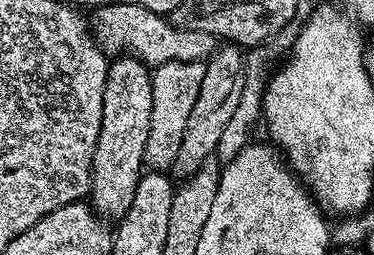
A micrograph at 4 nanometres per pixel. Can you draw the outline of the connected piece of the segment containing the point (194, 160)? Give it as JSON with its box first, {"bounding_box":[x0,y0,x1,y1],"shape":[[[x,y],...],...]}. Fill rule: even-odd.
{"bounding_box":[171,45,245,181],"shape":[[[220,45],[204,63],[202,89],[198,89],[194,109],[190,109],[190,118],[182,133],[182,145],[178,145],[178,157],[171,170],[177,180],[183,181],[189,175],[198,173],[198,169],[216,155],[218,141],[222,141],[222,129],[226,129],[230,116],[236,112],[238,97],[242,97],[244,57],[245,52],[239,46]]]}

